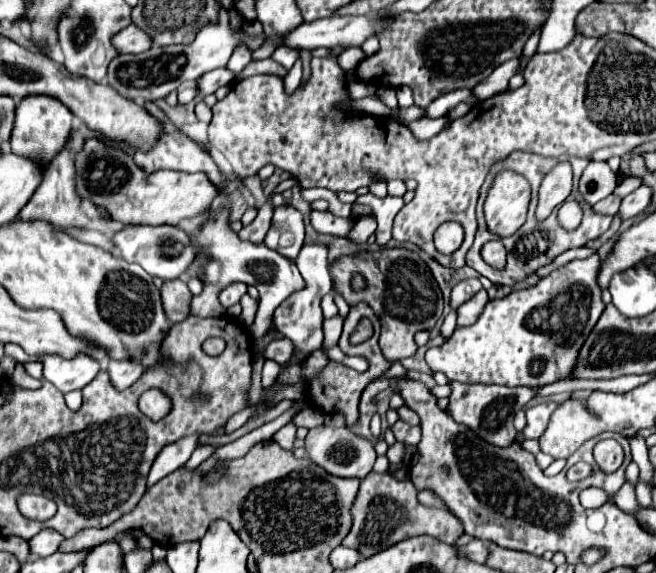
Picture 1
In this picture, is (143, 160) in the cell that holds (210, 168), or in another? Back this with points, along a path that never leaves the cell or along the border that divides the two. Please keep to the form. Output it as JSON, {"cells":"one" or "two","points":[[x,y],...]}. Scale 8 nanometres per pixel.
{"cells":"one","points":[[207,161],[182,166],[165,156]]}

